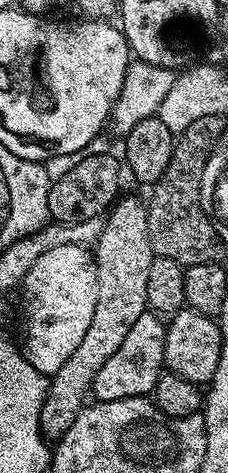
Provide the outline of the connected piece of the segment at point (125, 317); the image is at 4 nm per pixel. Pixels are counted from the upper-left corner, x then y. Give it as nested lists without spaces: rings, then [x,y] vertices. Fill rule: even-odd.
[[[117,197],[112,203],[110,211],[104,218],[104,227],[94,243],[94,257],[96,259],[96,275],[98,276],[98,304],[94,304],[94,317],[90,320],[90,328],[86,328],[86,336],[74,348],[70,360],[58,368],[56,374],[51,375],[48,383],[48,395],[42,404],[42,416],[40,417],[40,433],[45,439],[58,440],[74,424],[78,412],[83,410],[92,394],[92,385],[102,372],[102,364],[118,352],[122,340],[126,340],[130,328],[134,328],[134,320],[142,316],[148,310],[146,300],[146,279],[150,277],[150,264],[153,260],[152,245],[150,244],[150,232],[148,231],[148,207],[143,201],[136,198]]]

